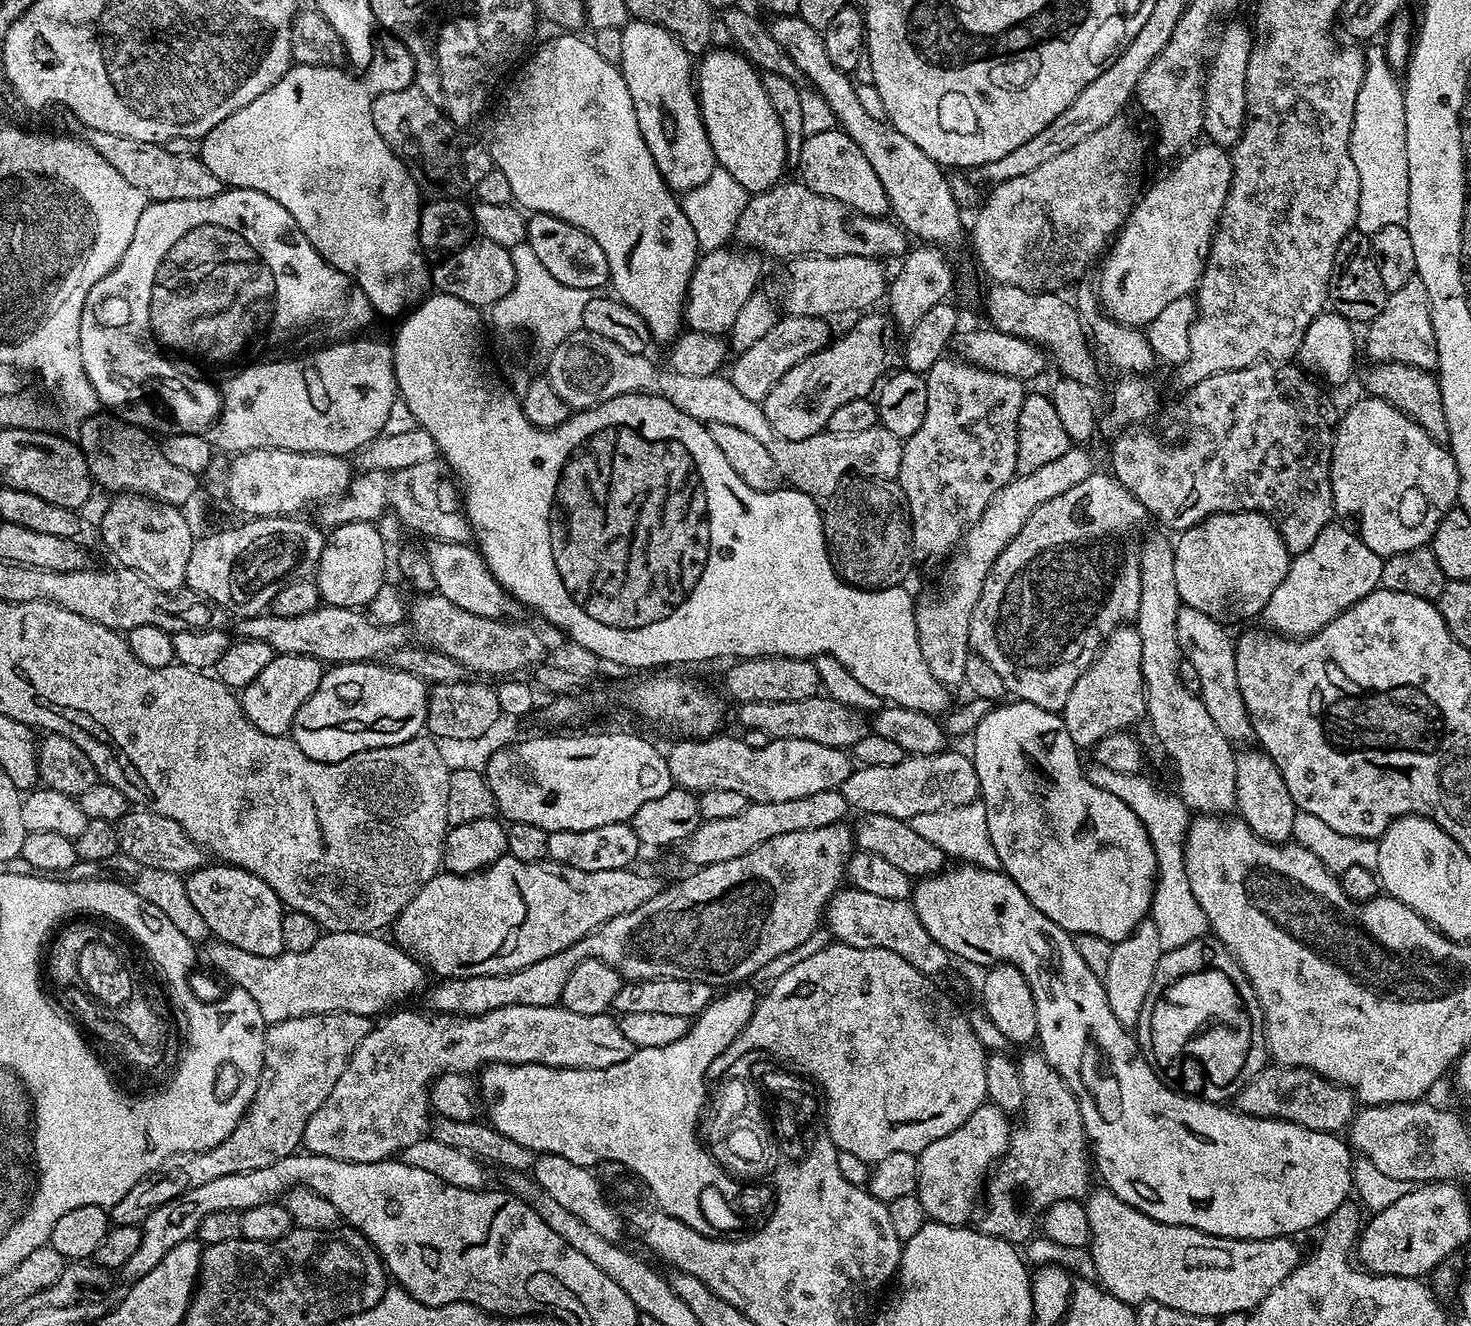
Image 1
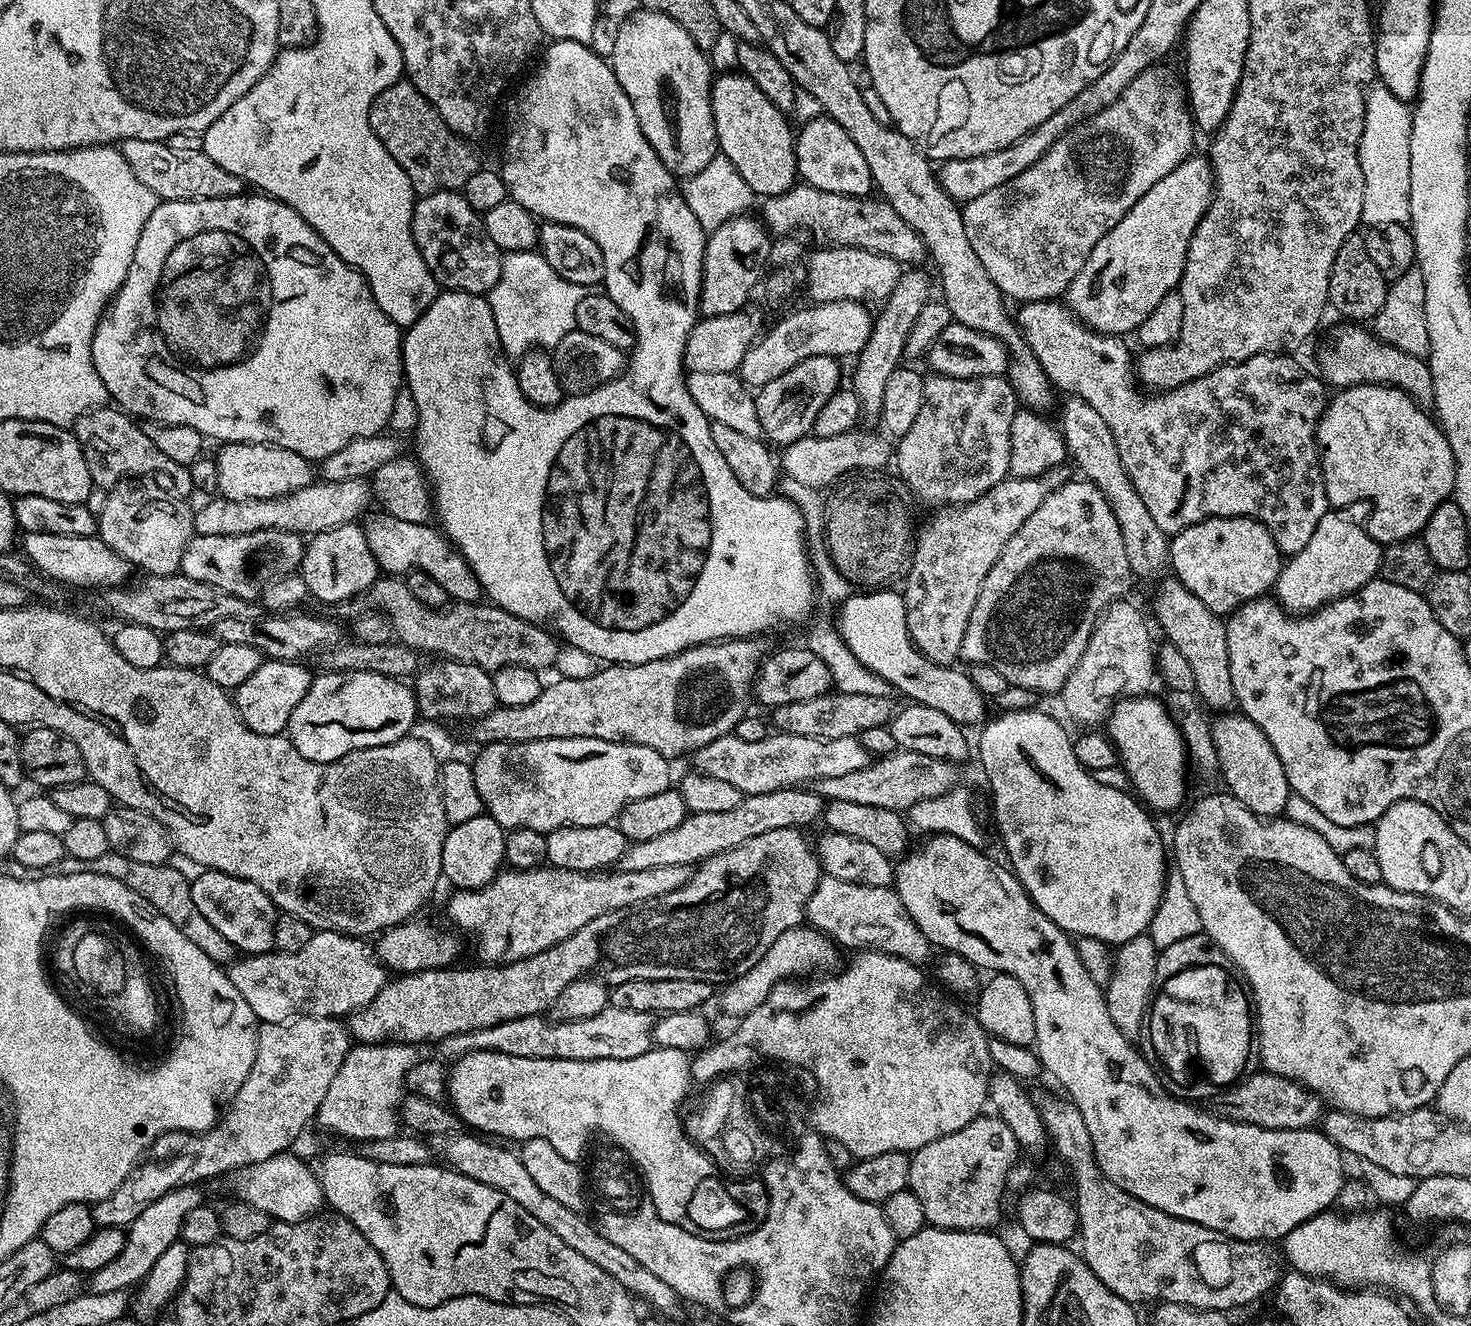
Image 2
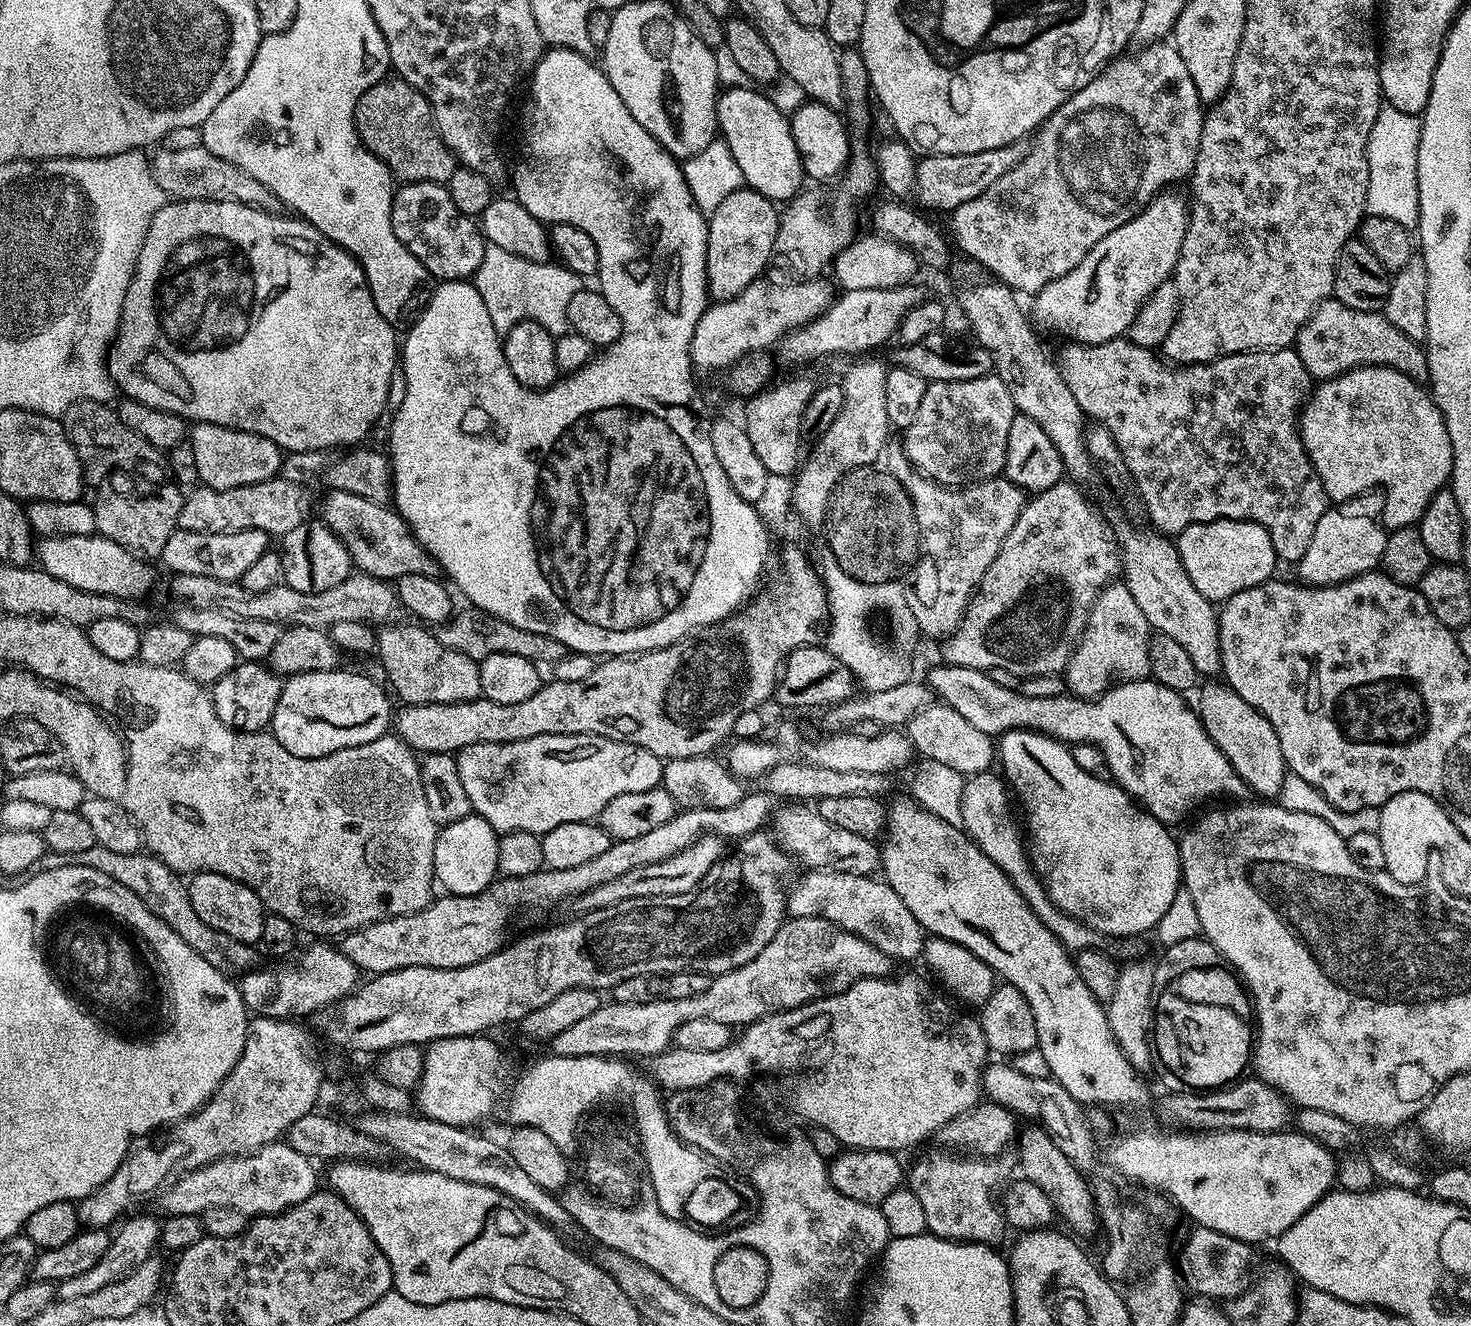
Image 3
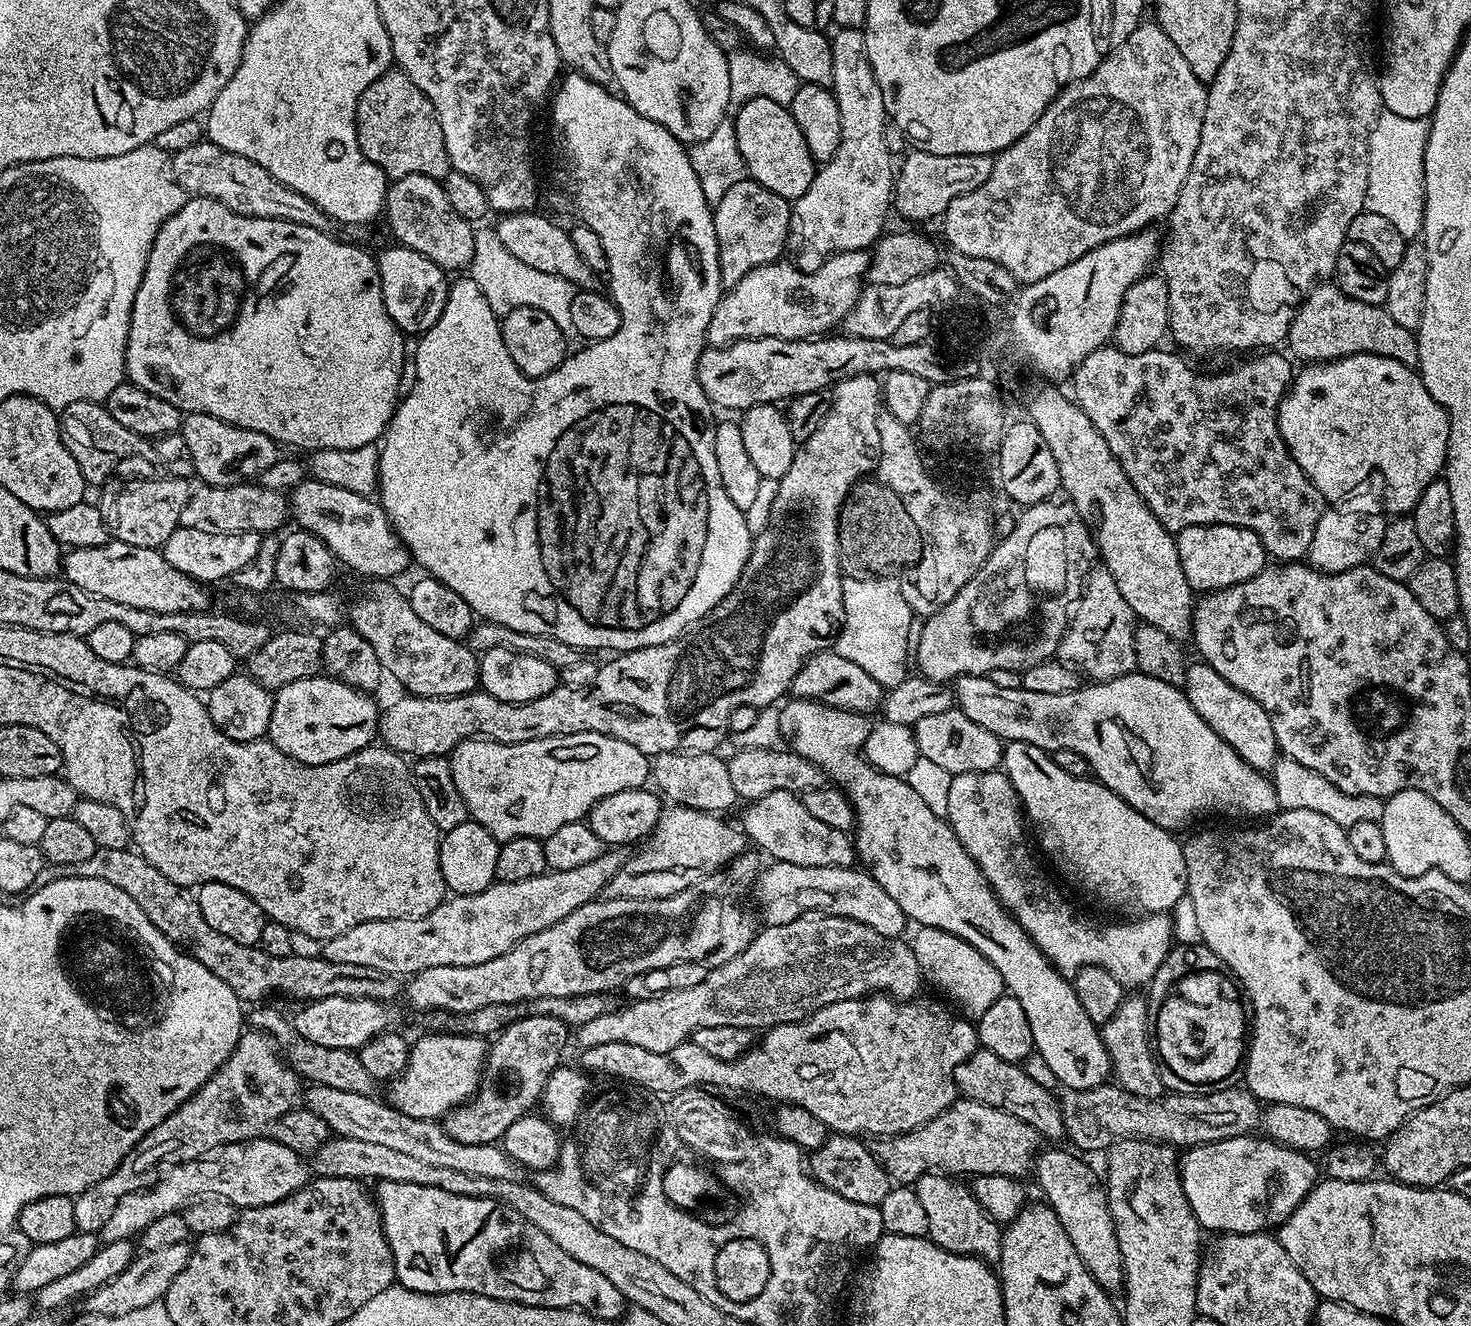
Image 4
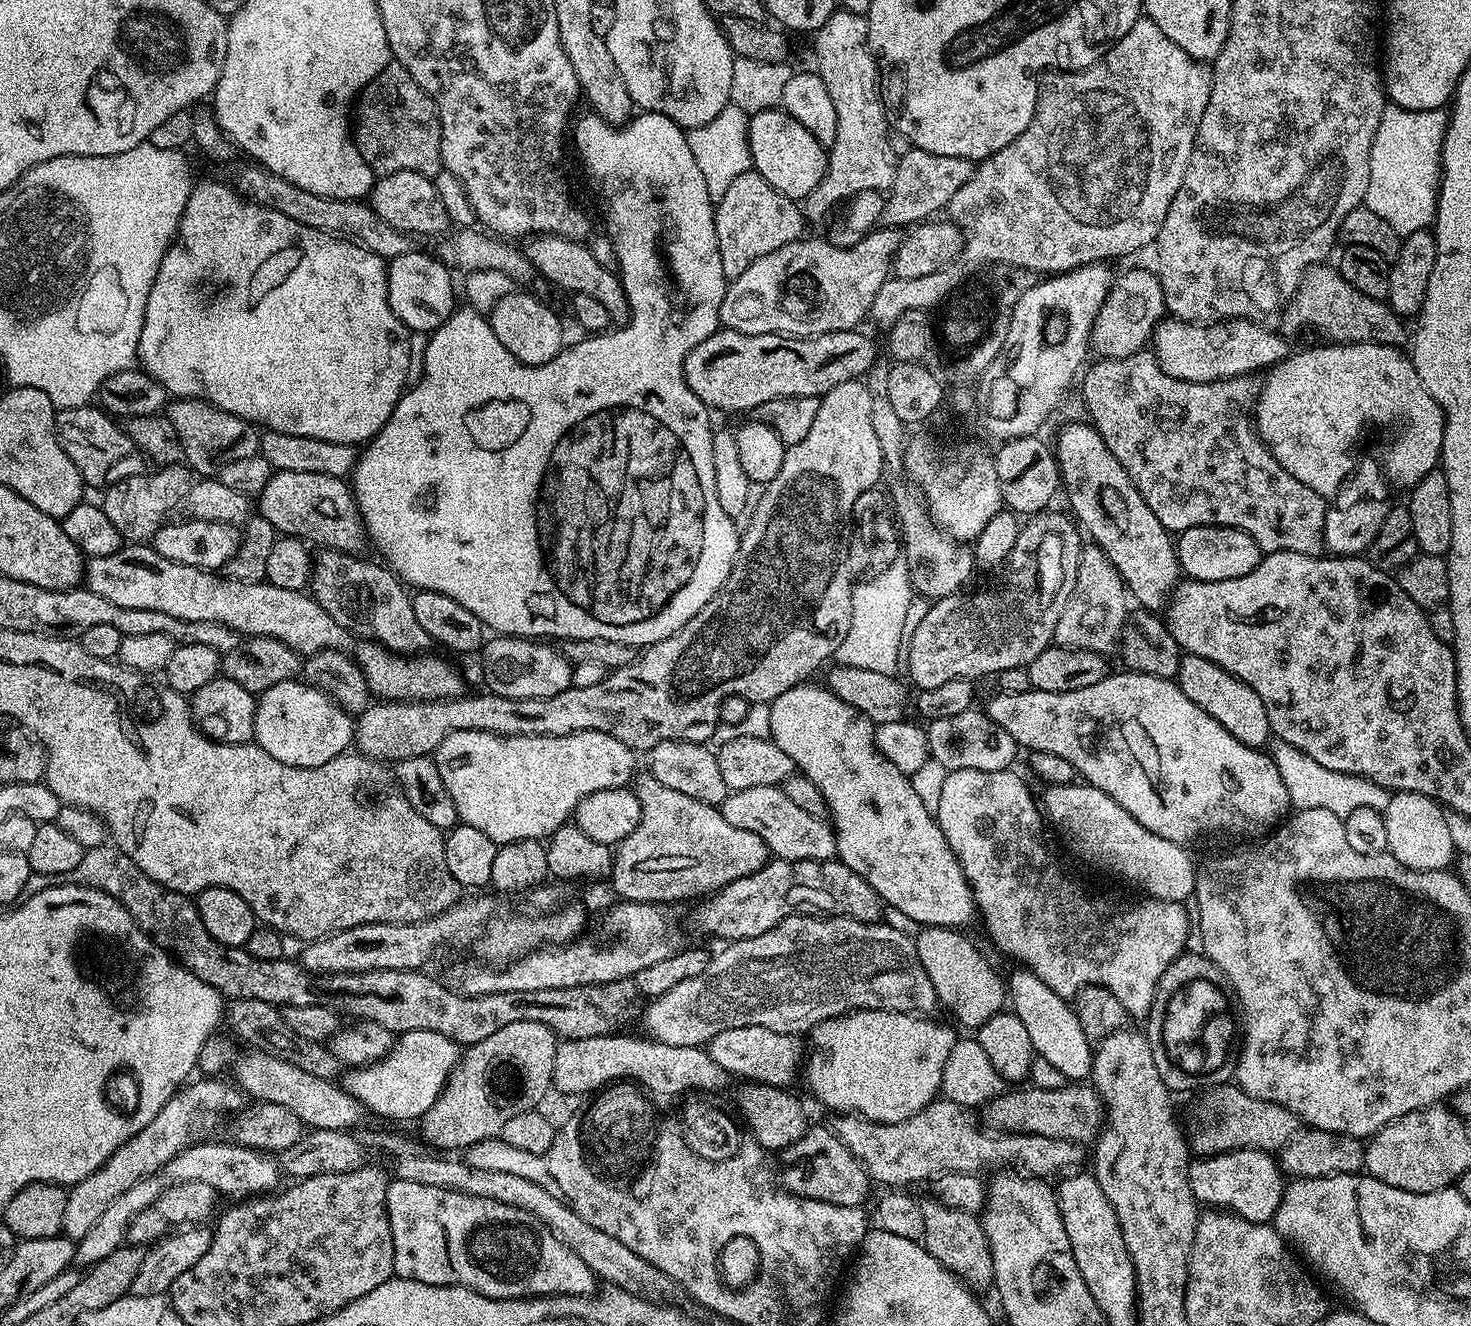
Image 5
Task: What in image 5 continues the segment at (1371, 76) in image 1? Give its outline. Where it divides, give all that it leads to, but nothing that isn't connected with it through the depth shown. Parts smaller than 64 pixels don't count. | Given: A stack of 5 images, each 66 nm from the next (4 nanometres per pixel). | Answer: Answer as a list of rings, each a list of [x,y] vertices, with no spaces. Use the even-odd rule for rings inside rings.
[[[1388,106],[1385,107],[1382,114],[1382,122],[1378,122],[1378,130],[1376,131],[1376,137],[1372,143],[1372,153],[1370,154],[1370,186],[1368,187],[1368,192],[1364,195],[1364,204],[1370,210],[1374,210],[1374,214],[1378,214],[1378,218],[1383,218],[1401,238],[1415,232],[1425,231],[1435,221],[1436,197],[1440,191],[1440,151],[1444,145],[1444,131],[1448,129],[1448,117],[1449,113],[1447,111],[1438,108],[1426,110],[1425,112],[1411,112],[1405,108]]]

